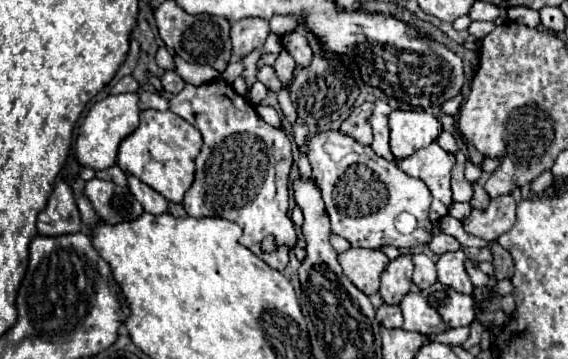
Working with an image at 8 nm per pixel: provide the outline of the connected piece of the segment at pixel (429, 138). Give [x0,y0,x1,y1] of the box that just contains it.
[389,110,441,158]

